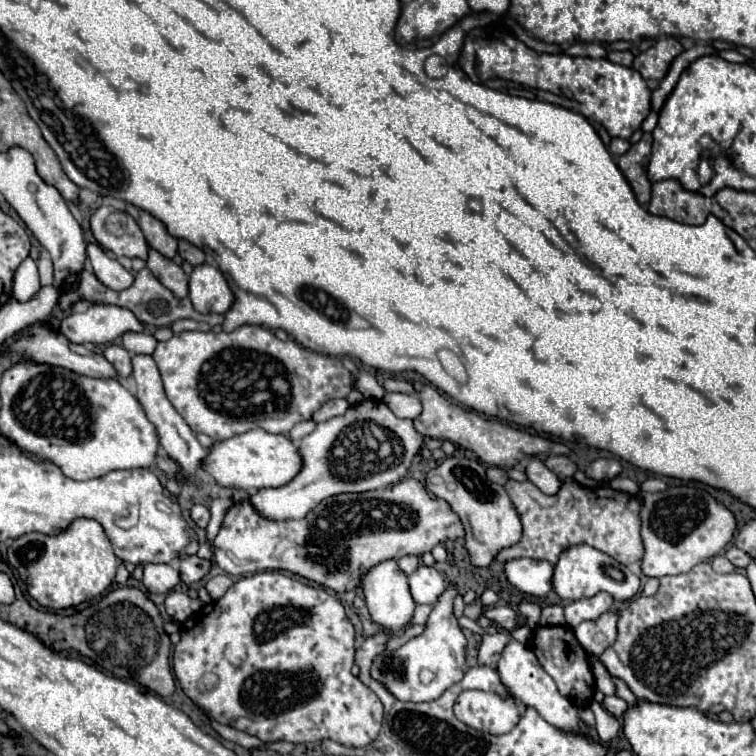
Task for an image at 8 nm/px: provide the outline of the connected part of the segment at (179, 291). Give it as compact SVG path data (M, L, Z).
M149 247L147 267L153 271L153 275L157 275L157 279L161 279L161 283L165 287L169 287L169 291L173 291L173 295L177 295L179 299L187 297L189 279L175 261L171 261L169 257L165 257L159 251L155 251L153 247Z

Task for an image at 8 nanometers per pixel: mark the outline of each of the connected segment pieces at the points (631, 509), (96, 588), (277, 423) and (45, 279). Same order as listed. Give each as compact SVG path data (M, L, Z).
M573 477L563 479L561 489L555 495L541 493L531 481L513 481L505 483L505 491L515 505L521 525L523 537L519 543L511 545L505 553L497 553L495 563L507 563L509 559L517 557L531 557L531 559L545 559L551 565L557 563L557 555L569 545L587 543L623 565L631 565L643 557L643 541L639 535L641 529L641 499L637 495L621 493L611 487L583 487Z
M77 519L71 523L69 529L65 529L59 535L41 535L41 533L29 533L23 535L19 539L13 541L13 545L7 551L7 561L9 565L13 565L19 573L19 577L27 583L27 591L29 595L47 609L67 609L67 607L75 607L95 595L99 595L101 591L105 591L115 577L117 571L117 557L111 549L111 541L107 539L103 527L93 521L93 519Z
M243 325L231 333L183 331L175 333L169 341L157 343L155 351L169 403L195 433L205 433L215 441L223 441L257 427L269 433L287 435L295 423L311 419L311 415L329 399L347 397L355 385L353 375L339 359L309 351L295 341L281 341L265 327Z
M48 255L41 256L37 261L41 286L53 285L54 269Z

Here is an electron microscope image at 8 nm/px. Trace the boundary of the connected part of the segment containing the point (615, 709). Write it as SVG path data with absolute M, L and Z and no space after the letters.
M611 695L611 697L605 697L605 701L603 701L603 707L611 713L611 715L615 715L617 719L627 711L627 703L621 699L621 697L615 697L615 695Z

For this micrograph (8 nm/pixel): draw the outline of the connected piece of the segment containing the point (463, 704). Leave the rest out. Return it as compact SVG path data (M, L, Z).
M463 691L453 711L467 727L491 735L509 733L521 719L521 707L513 697L485 691Z

